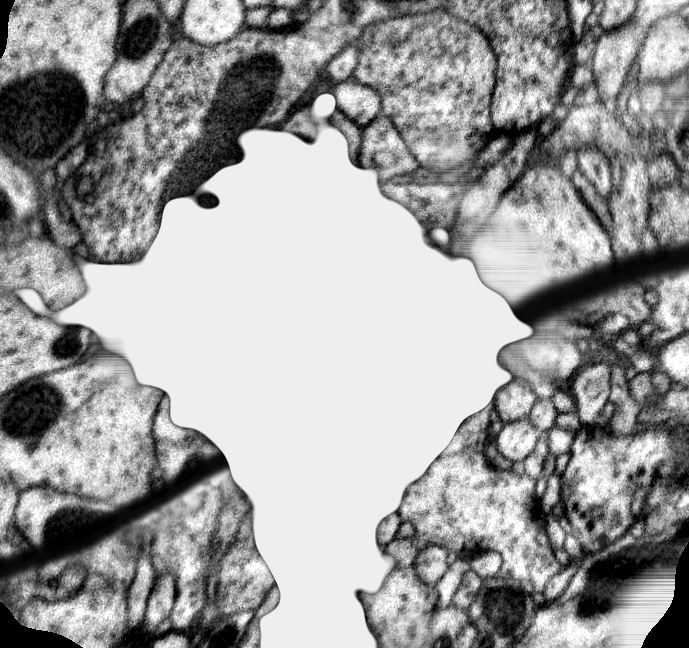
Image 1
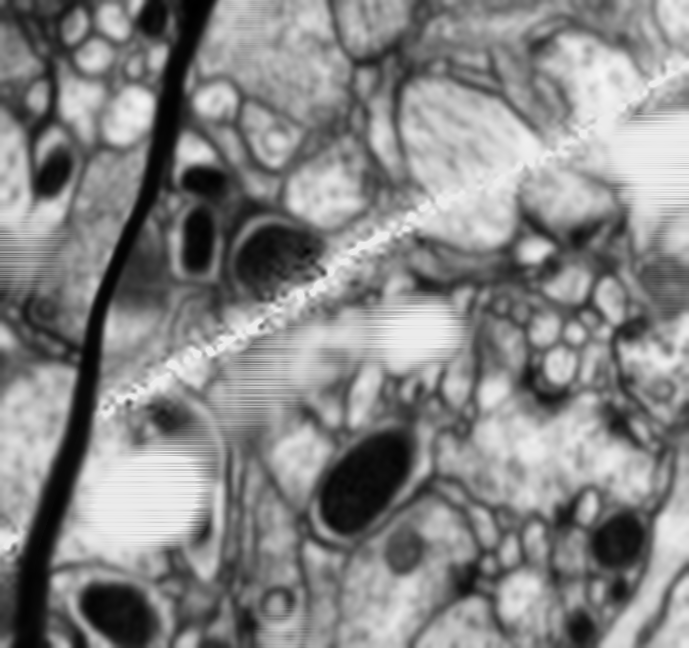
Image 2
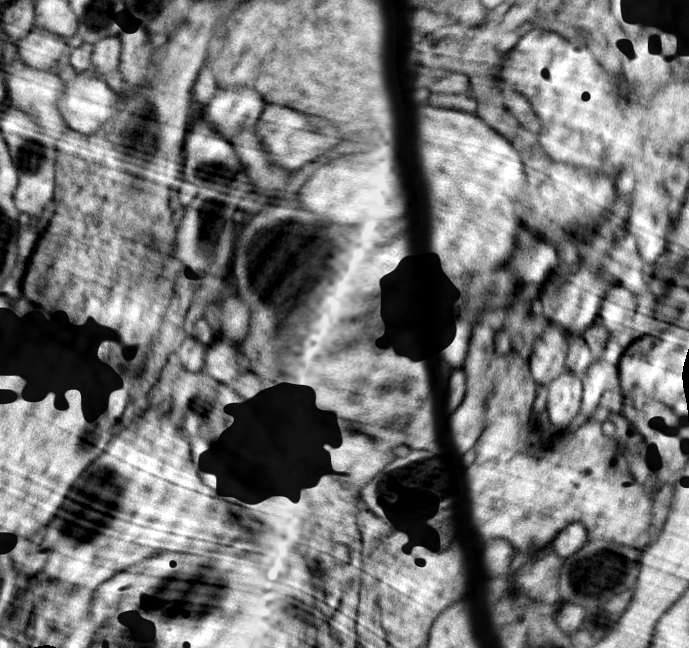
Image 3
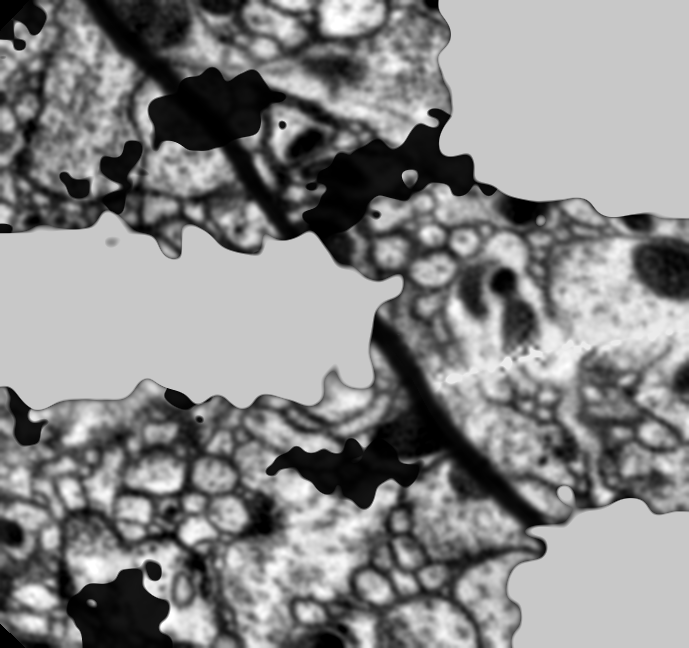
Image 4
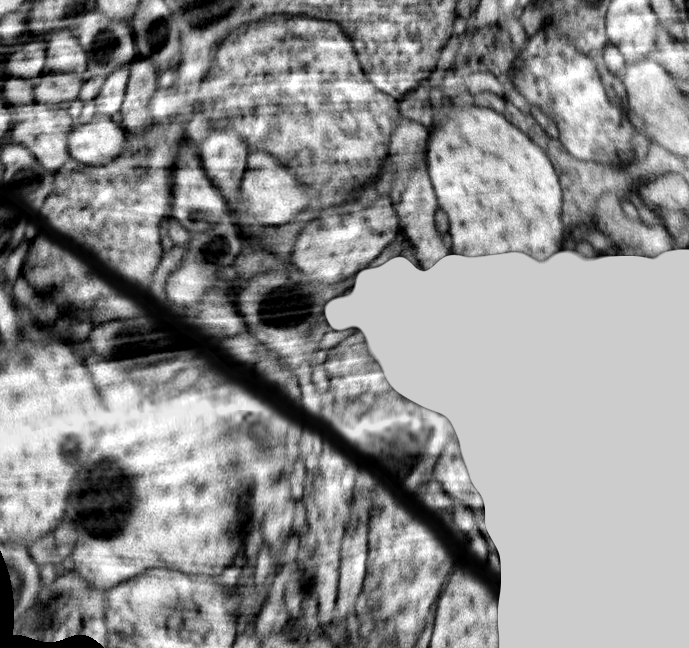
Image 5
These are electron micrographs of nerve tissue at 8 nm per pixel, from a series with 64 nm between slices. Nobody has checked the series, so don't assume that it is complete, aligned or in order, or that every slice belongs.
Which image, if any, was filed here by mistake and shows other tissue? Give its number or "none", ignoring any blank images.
none

